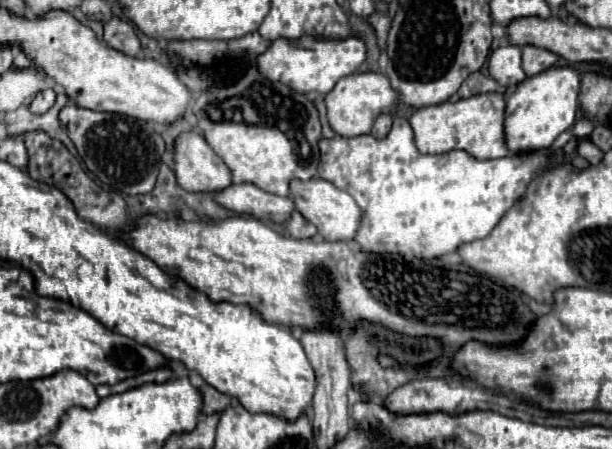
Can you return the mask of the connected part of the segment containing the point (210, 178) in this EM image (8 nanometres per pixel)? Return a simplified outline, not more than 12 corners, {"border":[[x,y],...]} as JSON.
{"border":[[195,130],[175,138],[173,170],[189,192],[219,192],[229,168]]}

